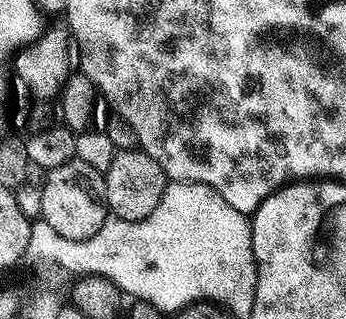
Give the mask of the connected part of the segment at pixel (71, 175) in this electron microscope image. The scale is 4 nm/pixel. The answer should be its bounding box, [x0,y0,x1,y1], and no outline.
[40,157,107,239]

